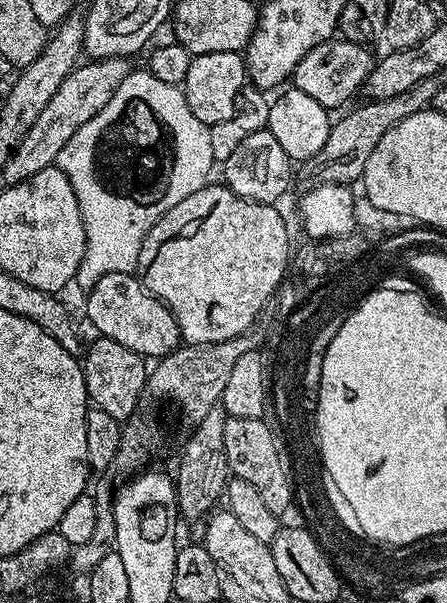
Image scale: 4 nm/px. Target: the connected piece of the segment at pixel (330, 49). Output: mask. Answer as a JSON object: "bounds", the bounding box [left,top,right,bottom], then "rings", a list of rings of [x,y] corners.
{"bounds":[293,37,377,109],"rings":[[[342,37],[332,38],[309,49],[309,53],[301,57],[293,76],[293,86],[301,89],[301,93],[309,93],[309,97],[317,101],[317,105],[328,109],[339,107],[342,103],[350,104],[350,99],[361,91],[377,62],[376,56],[371,56],[371,50],[370,46]]]}

